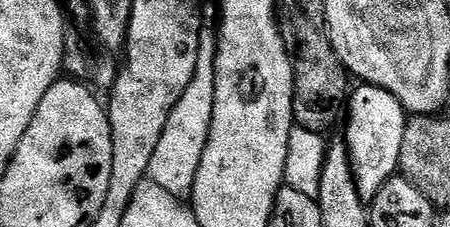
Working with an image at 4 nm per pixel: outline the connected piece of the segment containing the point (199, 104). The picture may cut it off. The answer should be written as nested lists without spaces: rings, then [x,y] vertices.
[[[211,27],[202,28],[195,74],[188,83],[186,91],[183,91],[182,98],[172,108],[162,138],[159,139],[155,154],[152,155],[151,163],[148,165],[148,180],[182,199],[192,194],[195,175],[198,174],[199,164],[202,162],[203,151],[206,150],[210,135],[211,115],[214,114],[216,54],[216,30]]]

